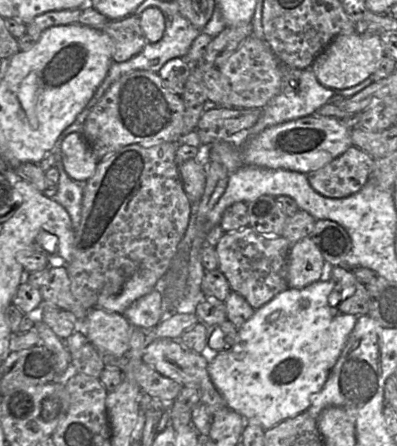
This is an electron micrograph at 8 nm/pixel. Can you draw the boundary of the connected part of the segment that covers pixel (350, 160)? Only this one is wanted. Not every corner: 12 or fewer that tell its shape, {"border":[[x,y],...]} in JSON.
{"border":[[352,146],[306,175],[322,196],[365,186],[374,163]]}

